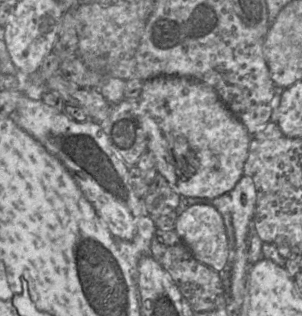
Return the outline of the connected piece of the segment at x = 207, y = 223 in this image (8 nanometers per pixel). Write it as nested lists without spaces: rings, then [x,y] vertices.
[[[194,204],[178,214],[174,230],[201,263],[217,272],[230,265],[230,249],[224,220],[209,204]]]

